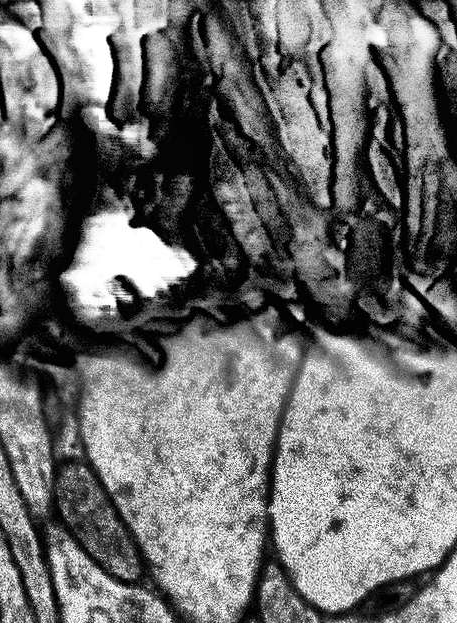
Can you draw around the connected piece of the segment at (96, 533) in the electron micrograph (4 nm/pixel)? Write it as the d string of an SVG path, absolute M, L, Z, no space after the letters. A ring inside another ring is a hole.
M88 463L65 464L56 469L53 477L53 502L55 512L61 515L60 523L73 536L73 542L95 561L111 578L124 584L138 583L143 576L143 561L133 535L125 528L121 515L109 501L105 487L93 473Z

